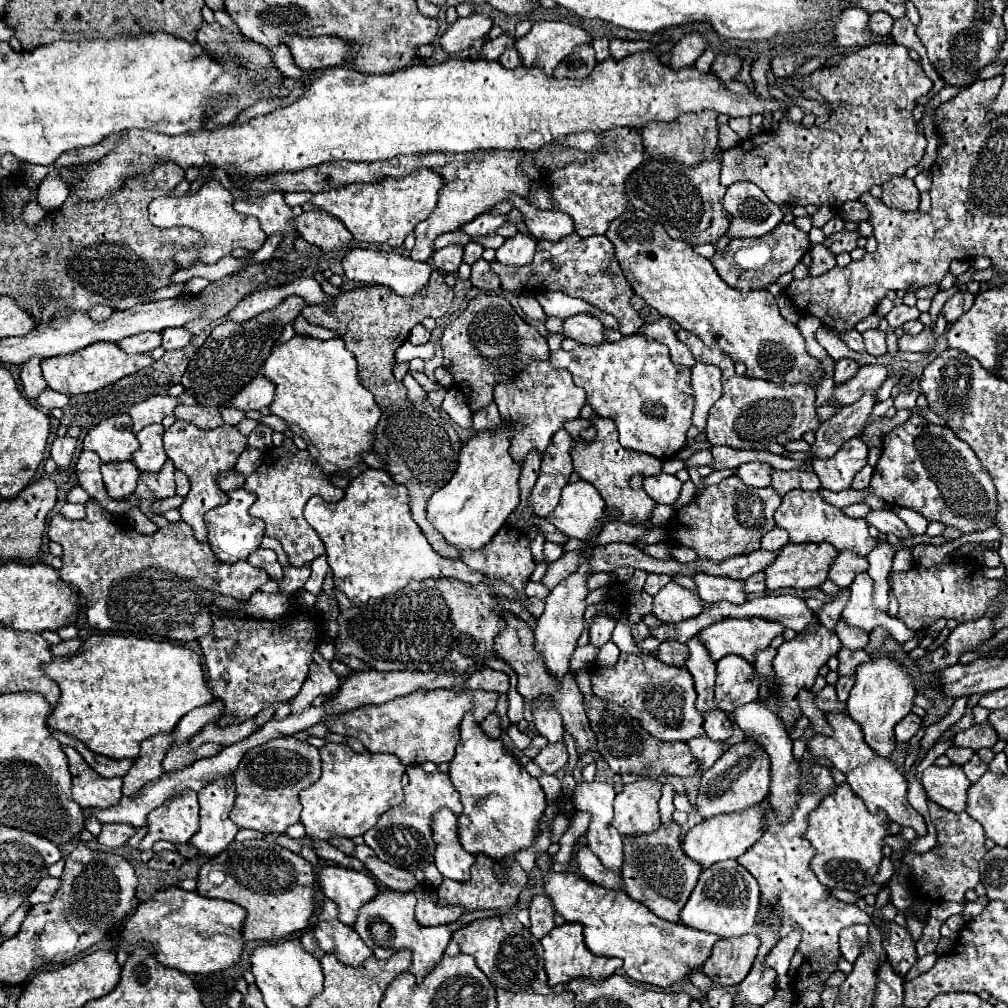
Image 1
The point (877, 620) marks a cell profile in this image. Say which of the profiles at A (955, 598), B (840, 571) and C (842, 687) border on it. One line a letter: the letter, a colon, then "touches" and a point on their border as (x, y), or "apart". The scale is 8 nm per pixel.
A: touches (906, 625)
B: touches (855, 576)
C: apart

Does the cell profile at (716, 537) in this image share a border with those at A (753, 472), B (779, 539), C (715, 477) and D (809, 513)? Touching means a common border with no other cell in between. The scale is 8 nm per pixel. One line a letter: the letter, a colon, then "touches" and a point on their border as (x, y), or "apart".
A: touches (749, 484)
B: touches (764, 535)
C: touches (720, 481)
D: touches (776, 510)

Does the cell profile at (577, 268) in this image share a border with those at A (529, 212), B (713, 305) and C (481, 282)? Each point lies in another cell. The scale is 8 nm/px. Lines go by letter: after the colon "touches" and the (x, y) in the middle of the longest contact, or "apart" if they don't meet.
A: touches (555, 240)
B: touches (619, 263)
C: touches (496, 275)

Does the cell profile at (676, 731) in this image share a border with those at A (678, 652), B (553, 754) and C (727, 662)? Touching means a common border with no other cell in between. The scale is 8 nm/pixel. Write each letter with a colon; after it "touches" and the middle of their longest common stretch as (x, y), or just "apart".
A: touches (668, 664)
B: apart
C: apart

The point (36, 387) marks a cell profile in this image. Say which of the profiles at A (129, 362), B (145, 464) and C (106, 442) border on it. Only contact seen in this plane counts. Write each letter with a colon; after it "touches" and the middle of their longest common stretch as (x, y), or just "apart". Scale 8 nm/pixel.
A: touches (41, 373)
B: apart
C: apart

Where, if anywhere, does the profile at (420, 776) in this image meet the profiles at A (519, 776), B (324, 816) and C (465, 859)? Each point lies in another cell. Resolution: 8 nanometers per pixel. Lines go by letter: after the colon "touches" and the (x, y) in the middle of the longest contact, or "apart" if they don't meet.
A: touches (456, 792)
B: touches (386, 810)
C: touches (431, 828)

